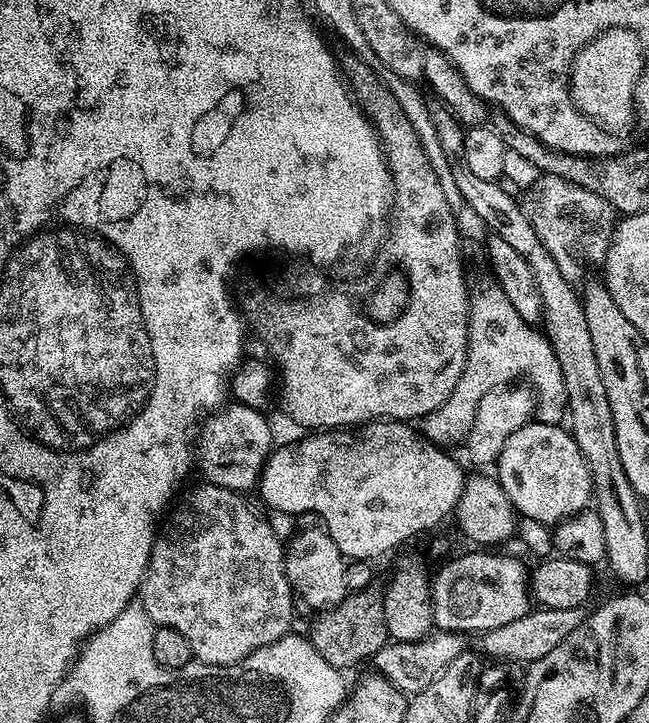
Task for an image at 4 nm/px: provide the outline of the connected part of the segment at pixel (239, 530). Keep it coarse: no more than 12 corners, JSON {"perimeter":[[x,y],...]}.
{"perimeter":[[207,482],[155,533],[138,603],[203,664],[289,635],[285,545]]}

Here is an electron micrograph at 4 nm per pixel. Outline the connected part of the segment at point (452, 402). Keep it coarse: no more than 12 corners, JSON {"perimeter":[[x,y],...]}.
{"perimeter":[[503,292],[473,295],[468,361],[424,439],[463,445],[478,402],[533,384],[539,423],[566,416],[552,343]]}

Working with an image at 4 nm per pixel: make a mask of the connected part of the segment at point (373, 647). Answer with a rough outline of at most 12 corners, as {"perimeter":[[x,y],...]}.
{"perimeter":[[349,592],[312,624],[314,650],[347,670],[389,643],[384,602]]}

